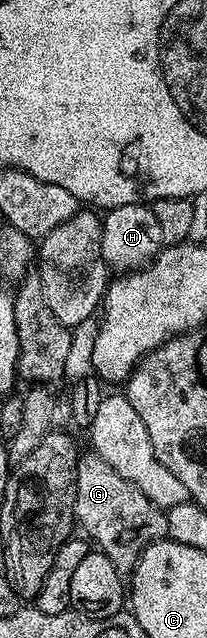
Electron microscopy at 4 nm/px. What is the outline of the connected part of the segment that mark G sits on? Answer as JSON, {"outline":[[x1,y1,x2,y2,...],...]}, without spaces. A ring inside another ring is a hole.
{"outline":[[93,453,83,454,78,461,74,476,74,518,91,540,98,539,97,550,104,552,123,573,133,572,142,550,150,543,168,536,165,510,148,501,132,481,120,477,108,461]]}

